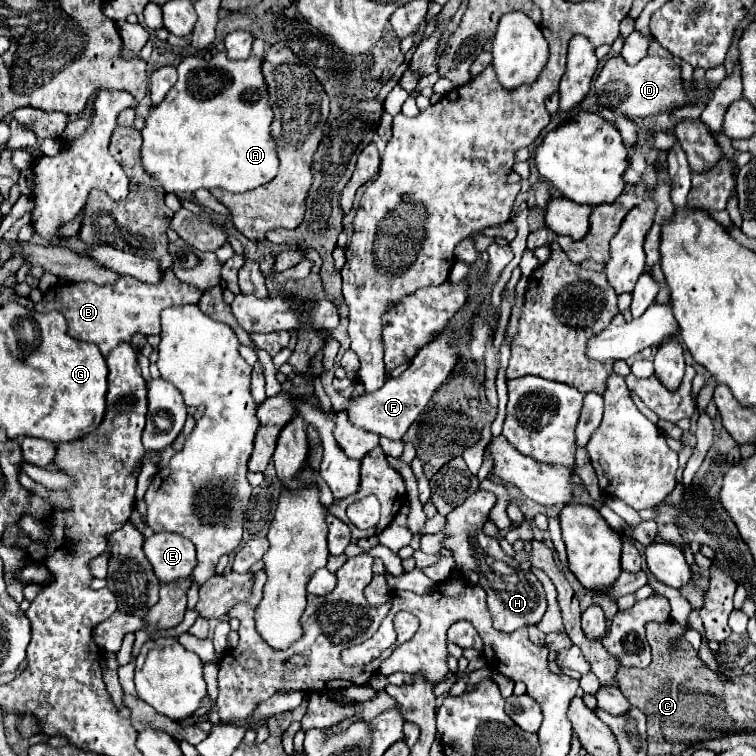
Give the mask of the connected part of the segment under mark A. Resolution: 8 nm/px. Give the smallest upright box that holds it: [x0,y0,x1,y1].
[142,52,278,194]

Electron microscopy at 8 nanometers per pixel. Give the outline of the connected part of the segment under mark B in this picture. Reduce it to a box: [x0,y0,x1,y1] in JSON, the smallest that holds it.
[34,270,202,356]

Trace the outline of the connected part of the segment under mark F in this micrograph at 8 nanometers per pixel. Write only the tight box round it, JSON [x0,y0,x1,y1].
[348,336,458,440]

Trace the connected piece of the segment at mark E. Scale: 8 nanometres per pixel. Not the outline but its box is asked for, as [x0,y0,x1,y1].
[144,532,196,582]

